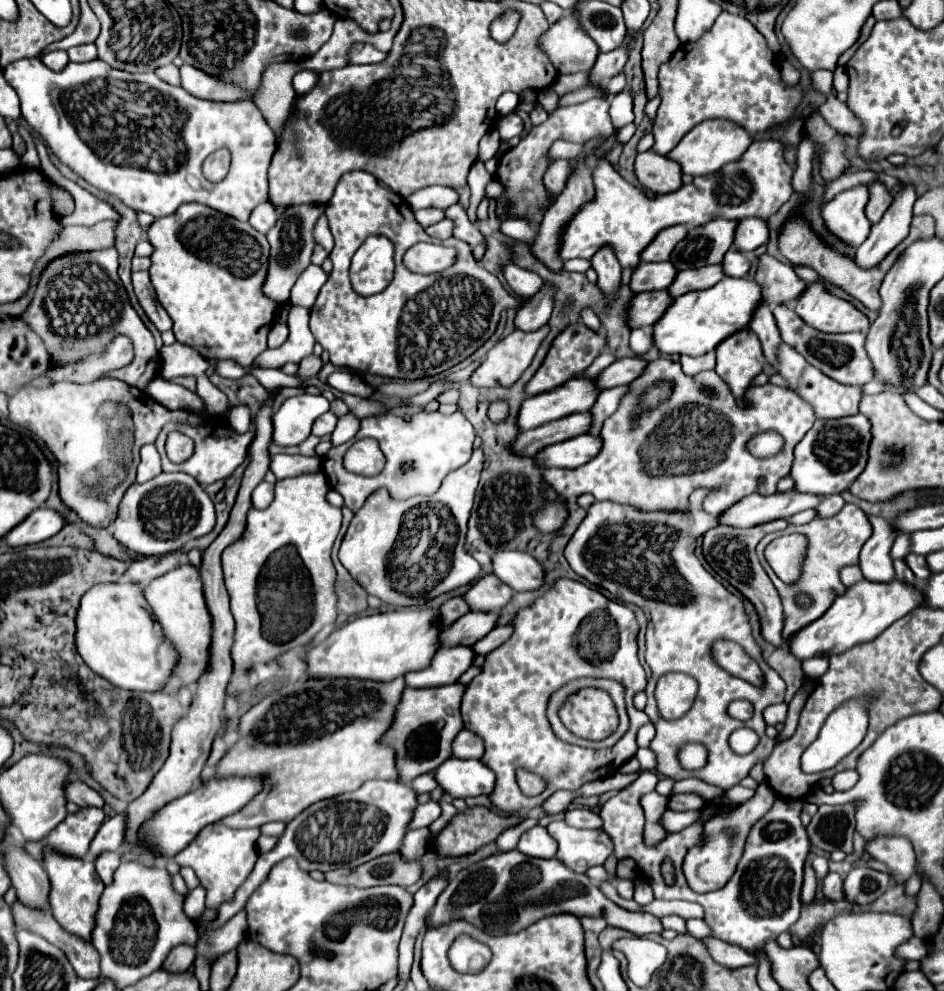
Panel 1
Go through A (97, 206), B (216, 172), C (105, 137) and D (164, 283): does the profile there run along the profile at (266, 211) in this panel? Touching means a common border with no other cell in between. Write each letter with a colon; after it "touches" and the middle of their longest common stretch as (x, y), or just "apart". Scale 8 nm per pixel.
A: apart
B: apart
C: touches (255, 207)
D: touches (255, 229)

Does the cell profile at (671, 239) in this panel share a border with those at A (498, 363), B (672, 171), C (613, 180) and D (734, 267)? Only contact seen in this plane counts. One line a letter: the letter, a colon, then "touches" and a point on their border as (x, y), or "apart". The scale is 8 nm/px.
A: apart
B: apart
C: touches (659, 231)
D: apart

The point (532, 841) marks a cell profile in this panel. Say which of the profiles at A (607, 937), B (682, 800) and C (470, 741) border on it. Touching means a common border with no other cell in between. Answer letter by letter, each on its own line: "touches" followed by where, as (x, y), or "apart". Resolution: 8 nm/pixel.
A: apart
B: apart
C: apart

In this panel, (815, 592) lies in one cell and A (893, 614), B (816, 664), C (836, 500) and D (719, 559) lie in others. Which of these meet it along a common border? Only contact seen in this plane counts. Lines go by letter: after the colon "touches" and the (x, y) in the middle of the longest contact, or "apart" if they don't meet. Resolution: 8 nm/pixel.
A: touches (818, 616)
B: apart
C: touches (834, 514)
D: touches (770, 578)

